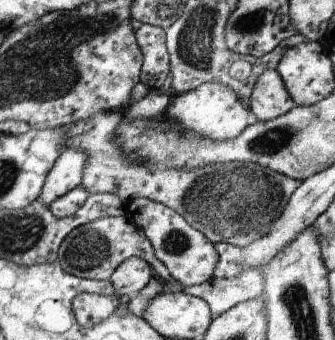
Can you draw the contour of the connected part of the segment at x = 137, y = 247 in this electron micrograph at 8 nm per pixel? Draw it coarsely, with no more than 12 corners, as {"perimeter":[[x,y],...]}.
{"perimeter":[[128,216],[70,232],[58,260],[69,274],[108,281],[131,257],[174,283]]}

